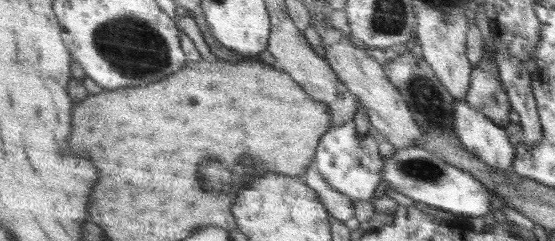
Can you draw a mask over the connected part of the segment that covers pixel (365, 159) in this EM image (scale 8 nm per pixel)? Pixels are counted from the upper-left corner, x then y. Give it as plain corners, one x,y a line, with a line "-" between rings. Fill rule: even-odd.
353,120
330,127
319,141
314,157
323,182
333,190
349,196
352,201
371,198
385,172
386,159
379,153
379,144
371,134
364,138
358,135
358,127

